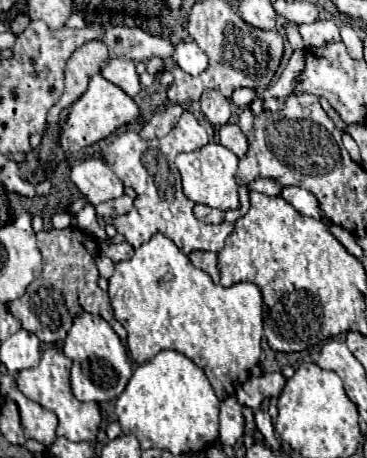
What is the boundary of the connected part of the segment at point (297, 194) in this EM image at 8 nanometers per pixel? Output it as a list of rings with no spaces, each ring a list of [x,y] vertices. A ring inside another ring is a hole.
[[[289,186],[289,188],[283,188],[281,196],[287,202],[291,202],[299,214],[311,216],[315,220],[321,220],[323,224],[329,224],[331,222],[325,216],[325,212],[321,212],[321,208],[317,208],[317,198],[309,190],[303,190],[303,188],[297,188],[297,186]]]

